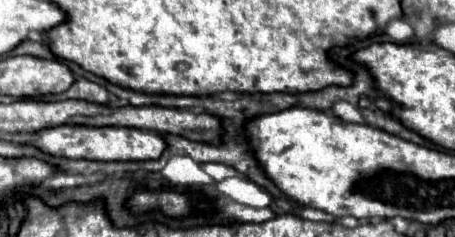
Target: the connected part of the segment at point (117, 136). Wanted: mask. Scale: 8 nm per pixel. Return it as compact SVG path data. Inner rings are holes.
M56 126L42 130L36 140L32 142L40 150L52 156L64 158L88 158L88 160L156 160L166 150L166 140L156 132L146 132L138 128L116 128L116 126L102 126L102 128L88 128L88 126Z

